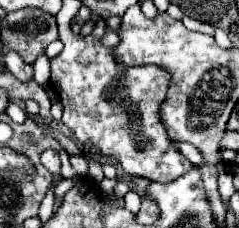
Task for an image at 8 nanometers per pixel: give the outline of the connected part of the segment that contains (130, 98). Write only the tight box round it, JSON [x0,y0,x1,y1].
[50,18,192,182]

